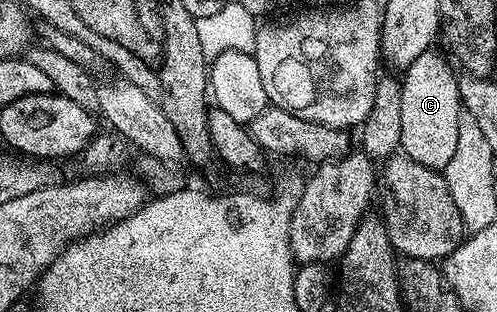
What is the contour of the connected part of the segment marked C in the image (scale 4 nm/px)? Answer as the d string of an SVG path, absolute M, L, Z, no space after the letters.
M432 47L416 58L401 74L400 149L407 157L429 169L445 170L448 159L456 155L458 124L464 106L458 90L455 66Z

